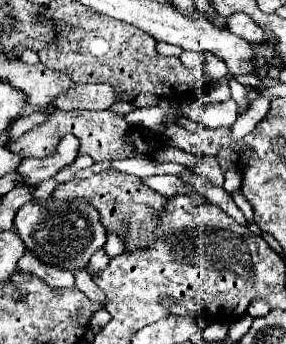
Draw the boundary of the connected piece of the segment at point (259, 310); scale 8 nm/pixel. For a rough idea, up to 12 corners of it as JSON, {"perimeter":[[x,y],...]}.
{"perimeter":[[263,299],[248,307],[248,315],[263,317],[269,311],[269,305]]}

